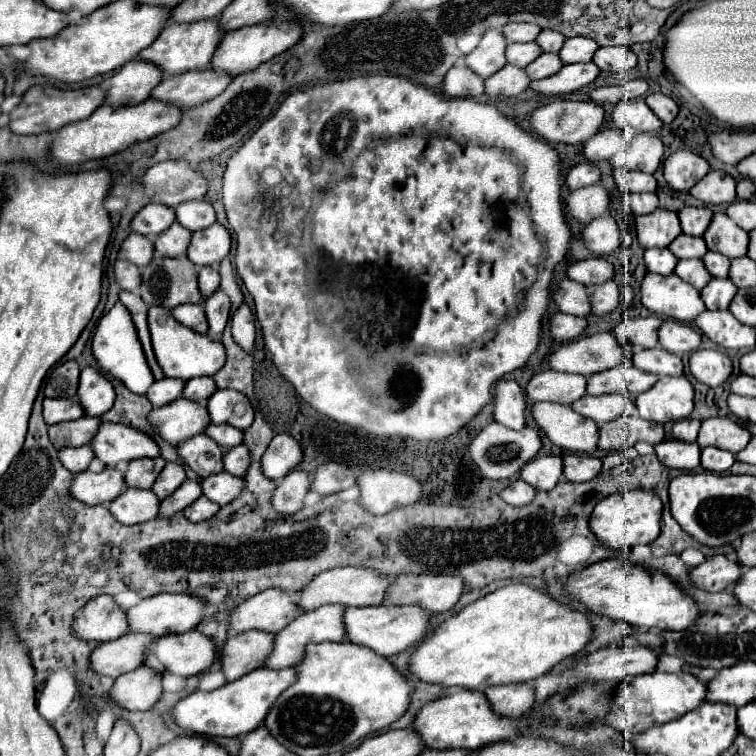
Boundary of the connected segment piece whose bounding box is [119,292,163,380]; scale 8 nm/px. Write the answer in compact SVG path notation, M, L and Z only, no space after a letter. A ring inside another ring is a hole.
M119 292L119 302L131 312L131 318L133 318L137 336L141 340L141 346L143 346L143 352L145 352L145 358L147 358L147 364L149 364L155 380L161 380L163 378L163 370L159 368L159 364L155 360L155 354L153 354L153 348L151 348L151 338L149 338L149 328L147 328L147 306L145 306L145 302L135 292Z

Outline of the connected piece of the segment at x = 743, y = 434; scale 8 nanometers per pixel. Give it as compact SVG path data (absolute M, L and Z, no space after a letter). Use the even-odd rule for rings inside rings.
M709 418L709 420L701 422L697 444L701 448L715 446L715 448L723 448L723 450L729 450L729 452L737 454L739 450L743 450L747 446L749 438L751 438L749 430L735 424L733 420Z

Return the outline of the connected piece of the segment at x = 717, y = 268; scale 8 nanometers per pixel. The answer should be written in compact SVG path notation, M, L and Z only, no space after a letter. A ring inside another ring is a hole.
M707 252L703 256L703 264L707 268L707 272L713 276L713 278L727 278L727 270L731 266L731 260L723 254L717 254L717 252Z

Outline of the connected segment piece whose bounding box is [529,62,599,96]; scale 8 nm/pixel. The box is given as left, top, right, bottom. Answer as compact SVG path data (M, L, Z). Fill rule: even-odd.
M593 62L587 64L567 64L559 74L543 80L535 80L529 84L531 90L547 96L557 96L557 94L569 94L575 92L587 84L591 84L599 76L599 68Z

